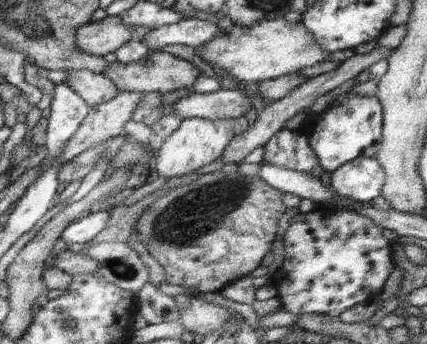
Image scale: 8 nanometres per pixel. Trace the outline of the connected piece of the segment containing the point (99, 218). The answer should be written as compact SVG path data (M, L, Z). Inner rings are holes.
M111 210L93 211L87 217L69 224L61 234L61 239L66 242L67 246L89 242L107 228L111 215Z

